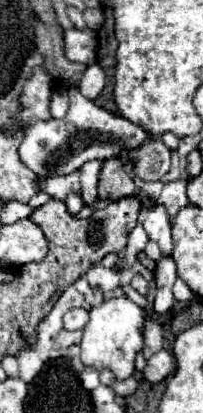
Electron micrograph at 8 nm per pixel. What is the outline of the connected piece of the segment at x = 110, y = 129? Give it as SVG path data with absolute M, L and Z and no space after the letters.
M69 89L69 101L71 107L63 119L49 119L39 121L33 127L25 131L25 137L19 147L21 161L35 171L39 177L57 177L57 175L69 175L77 171L85 161L89 159L111 159L119 157L123 149L133 151L151 135L145 127L131 123L129 119L109 113L107 109L95 105L91 99L83 97L81 91Z

